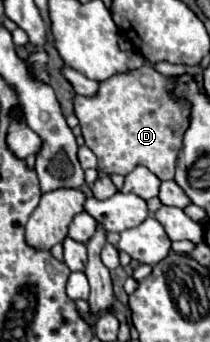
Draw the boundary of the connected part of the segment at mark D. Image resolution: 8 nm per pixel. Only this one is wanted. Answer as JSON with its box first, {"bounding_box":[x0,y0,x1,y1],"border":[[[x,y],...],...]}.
{"bounding_box":[74,64,188,180],"border":[[[144,64],[144,68],[136,72],[100,82],[100,92],[94,98],[74,98],[76,118],[80,120],[86,146],[98,158],[98,170],[126,176],[136,166],[146,166],[160,180],[174,178],[182,136],[188,128],[188,108],[168,96],[170,86],[170,78],[158,74],[150,64]]]}

